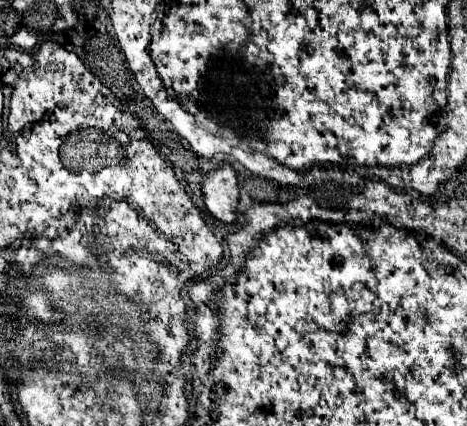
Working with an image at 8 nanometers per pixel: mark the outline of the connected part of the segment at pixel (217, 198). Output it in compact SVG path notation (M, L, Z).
M223 165L203 177L203 195L205 205L213 217L217 217L223 223L237 221L239 181L231 165Z

